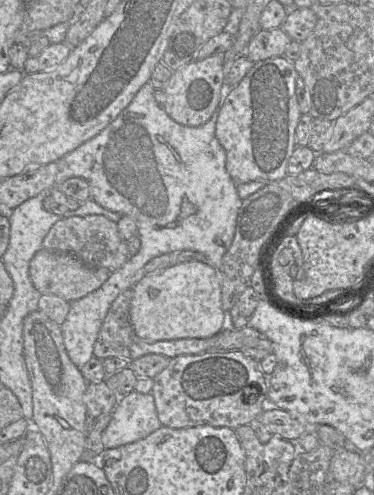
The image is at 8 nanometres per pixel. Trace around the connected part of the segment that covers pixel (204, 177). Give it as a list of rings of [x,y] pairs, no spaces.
[[[150,83],[144,84],[130,104],[106,128],[55,161],[58,163],[58,172],[54,188],[59,188],[71,177],[85,179],[90,188],[90,199],[108,210],[132,218],[141,240],[140,250],[119,269],[110,272],[109,278],[100,288],[70,302],[70,310],[60,327],[65,349],[79,368],[94,357],[95,341],[113,301],[122,291],[132,289],[145,276],[144,267],[151,259],[175,251],[192,250],[203,254],[207,263],[219,268],[234,239],[242,199],[238,195],[236,183],[226,169],[226,152],[215,132],[224,100],[220,101],[206,123],[201,126],[185,126],[168,116],[156,102],[154,90]]]

